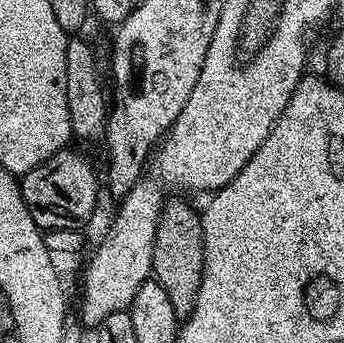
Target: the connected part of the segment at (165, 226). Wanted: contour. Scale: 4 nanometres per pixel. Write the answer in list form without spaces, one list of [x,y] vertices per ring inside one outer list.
[[[174,199],[165,204],[158,216],[158,228],[152,249],[152,278],[168,293],[172,309],[179,317],[187,317],[197,303],[198,290],[202,284],[204,269],[204,241],[202,240],[202,216],[193,211],[182,199]]]

